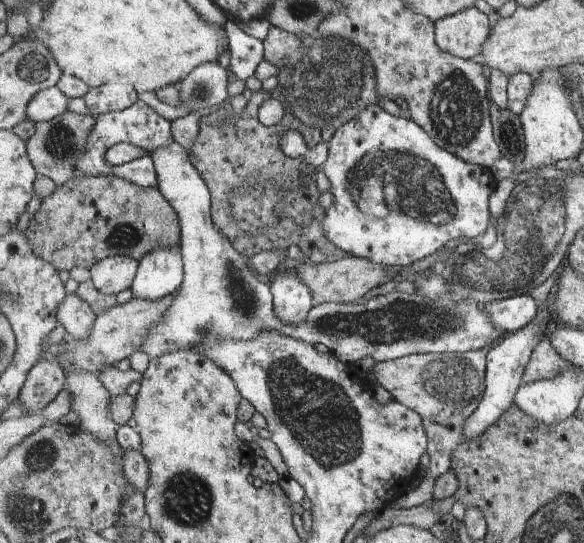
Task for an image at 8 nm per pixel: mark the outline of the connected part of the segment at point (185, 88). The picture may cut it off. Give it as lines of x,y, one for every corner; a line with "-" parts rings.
219,62
201,64
179,83
183,106
191,110
226,106
231,98
227,88
233,85
232,78

